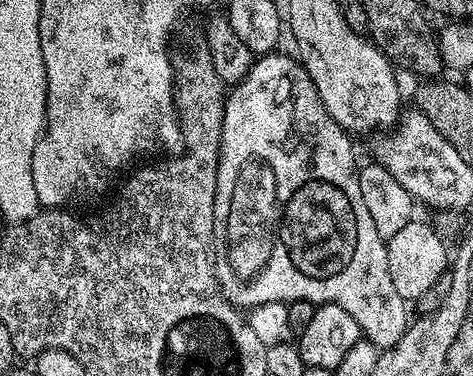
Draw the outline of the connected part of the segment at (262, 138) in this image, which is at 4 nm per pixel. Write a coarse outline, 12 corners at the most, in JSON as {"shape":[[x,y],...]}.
{"shape":[[298,58],[230,88],[215,278],[236,309],[411,324],[352,136]]}

